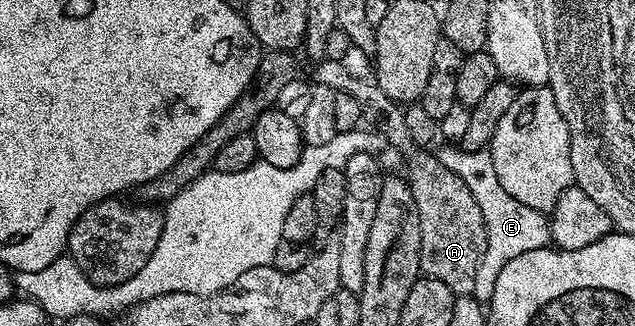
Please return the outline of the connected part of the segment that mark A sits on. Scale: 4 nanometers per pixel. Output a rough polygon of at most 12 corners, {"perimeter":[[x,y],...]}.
{"perimeter":[[340,60],[316,85],[355,96],[407,160],[419,212],[420,273],[472,295],[487,248],[471,188],[414,147],[404,109]]}

